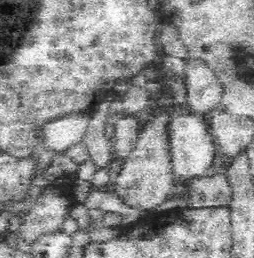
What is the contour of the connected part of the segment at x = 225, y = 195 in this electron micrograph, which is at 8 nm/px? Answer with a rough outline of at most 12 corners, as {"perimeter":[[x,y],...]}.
{"perimeter":[[225,174],[188,178],[190,207],[227,206]]}

